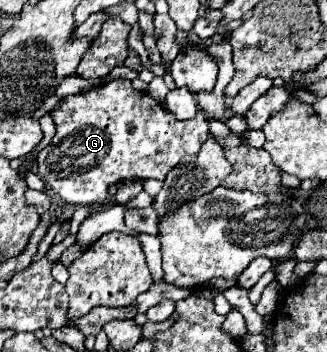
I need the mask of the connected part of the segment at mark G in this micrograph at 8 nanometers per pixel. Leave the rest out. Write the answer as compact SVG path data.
M113 79L89 93L69 95L49 113L57 133L51 143L37 155L37 175L67 203L75 205L103 205L111 185L123 179L165 179L165 175L185 155L199 153L203 141L209 139L209 121L201 111L193 119L177 119L161 103L147 93L133 89L129 79Z

